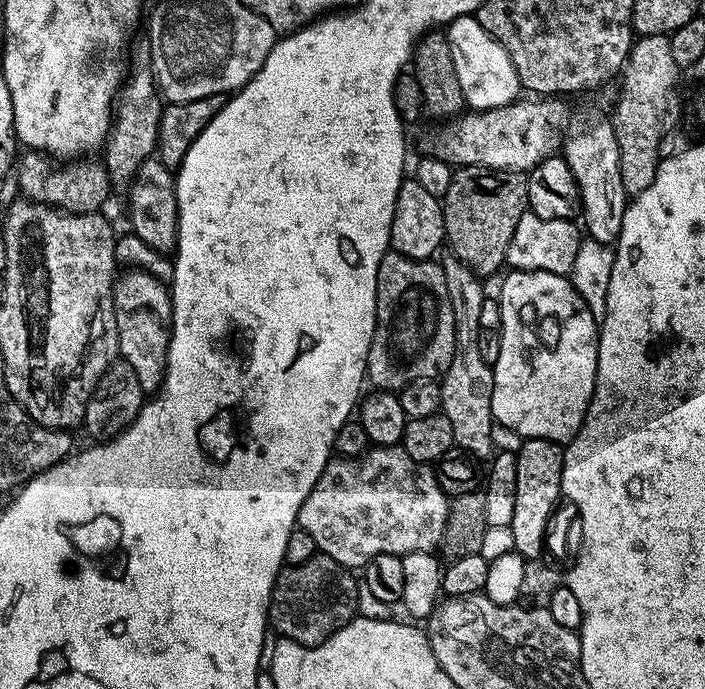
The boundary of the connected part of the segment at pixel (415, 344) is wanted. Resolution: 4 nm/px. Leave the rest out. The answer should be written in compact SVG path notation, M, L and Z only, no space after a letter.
M387 251L378 266L376 279L376 329L368 351L366 380L373 389L399 393L410 382L439 381L454 358L456 331L454 310L446 290L446 274L439 263L411 260L394 251Z

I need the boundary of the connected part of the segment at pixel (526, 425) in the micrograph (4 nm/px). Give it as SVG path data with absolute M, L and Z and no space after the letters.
M515 270L507 274L509 276L501 282L498 293L502 314L502 350L498 350L498 362L492 365L492 419L523 438L552 440L561 446L567 445L578 434L594 394L598 321L594 314L590 314L586 302L582 302L568 276Z

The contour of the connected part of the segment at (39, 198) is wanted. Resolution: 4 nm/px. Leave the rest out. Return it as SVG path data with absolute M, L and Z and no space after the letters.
M28 150L19 157L14 177L17 186L24 191L21 193L35 204L46 204L61 212L100 212L113 189L107 168L99 159L92 159L96 158L80 158L72 163L57 162L51 155Z

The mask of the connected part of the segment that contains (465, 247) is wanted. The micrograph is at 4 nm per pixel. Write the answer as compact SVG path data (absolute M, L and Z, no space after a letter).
M460 166L453 171L450 190L442 198L444 206L444 238L451 255L458 257L472 273L481 278L492 276L508 259L510 238L514 238L514 226L518 218L529 211L528 177L522 172L507 172L482 166Z

